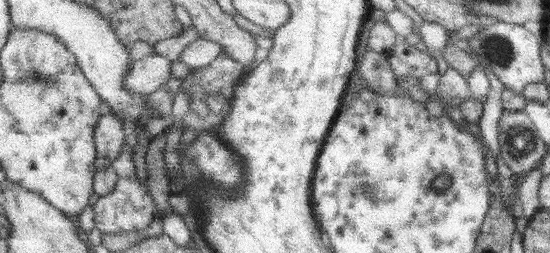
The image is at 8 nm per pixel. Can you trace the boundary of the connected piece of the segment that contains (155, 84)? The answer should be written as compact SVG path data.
M157 53L136 60L129 69L126 85L134 92L153 94L173 78L173 61Z

